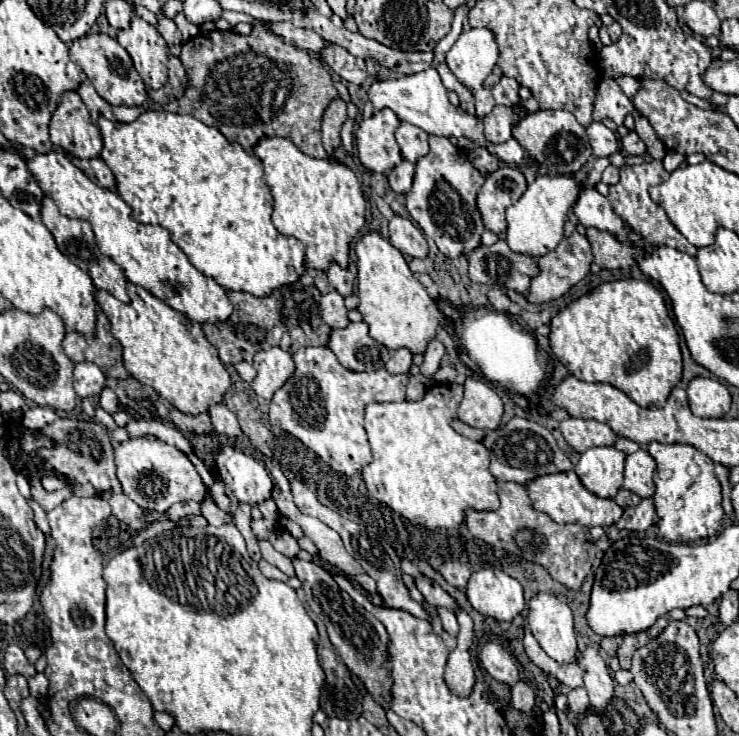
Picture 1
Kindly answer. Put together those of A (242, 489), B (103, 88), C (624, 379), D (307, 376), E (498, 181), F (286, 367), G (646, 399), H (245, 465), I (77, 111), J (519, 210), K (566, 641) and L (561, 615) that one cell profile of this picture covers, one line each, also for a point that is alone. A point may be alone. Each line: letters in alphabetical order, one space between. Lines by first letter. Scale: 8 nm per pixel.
A H
B
C G
D
E
F
I
J
K L

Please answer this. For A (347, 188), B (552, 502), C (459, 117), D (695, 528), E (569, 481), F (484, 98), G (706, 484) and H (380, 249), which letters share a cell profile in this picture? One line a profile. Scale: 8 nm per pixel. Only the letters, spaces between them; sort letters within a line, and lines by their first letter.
A
B E
C
D G
F
H

